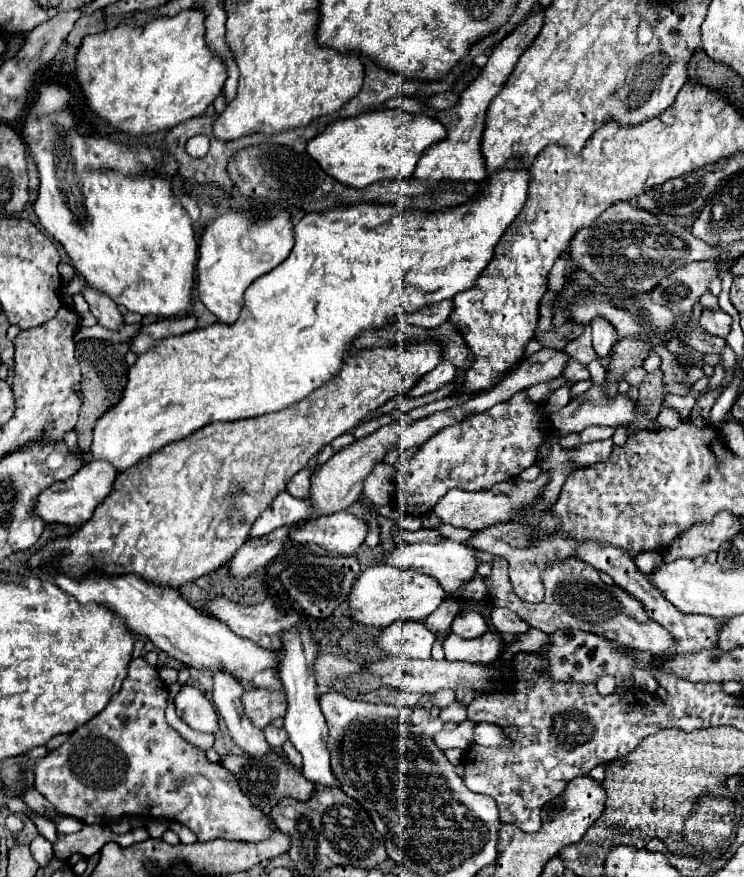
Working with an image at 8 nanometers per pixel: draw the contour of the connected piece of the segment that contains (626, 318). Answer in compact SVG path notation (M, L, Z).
M574 269L566 275L564 287L554 295L552 313L554 313L552 315L554 327L558 327L560 323L568 319L572 319L580 327L588 327L594 317L604 317L616 327L620 339L628 335L636 335L636 333L654 331L654 329L668 329L672 325L672 313L666 307L652 303L644 293L634 291L634 289L602 287L584 269Z

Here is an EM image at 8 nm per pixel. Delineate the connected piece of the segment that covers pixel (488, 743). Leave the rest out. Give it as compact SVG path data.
M478 723L474 741L484 747L498 747L498 749L510 749L512 741L506 737L504 729L498 729L498 725L492 723Z

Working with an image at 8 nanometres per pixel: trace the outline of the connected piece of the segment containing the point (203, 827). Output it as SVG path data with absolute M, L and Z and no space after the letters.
M142 657L132 659L128 665L128 675L110 703L96 717L74 731L62 747L50 751L34 765L36 789L54 805L60 815L76 817L84 825L110 825L112 819L118 817L150 815L186 825L198 835L198 841L228 839L258 843L270 837L274 827L268 815L262 813L246 797L246 793L242 793L238 781L234 781L234 775L220 763L210 763L200 747L188 743L174 727L166 723L166 701L168 687L160 679L158 671Z

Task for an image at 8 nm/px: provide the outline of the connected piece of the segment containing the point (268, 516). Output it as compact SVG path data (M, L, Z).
M282 491L274 499L274 503L254 521L250 539L260 539L278 527L290 525L300 519L308 519L310 515L314 515L310 499L294 499L292 495L288 495L288 491Z

